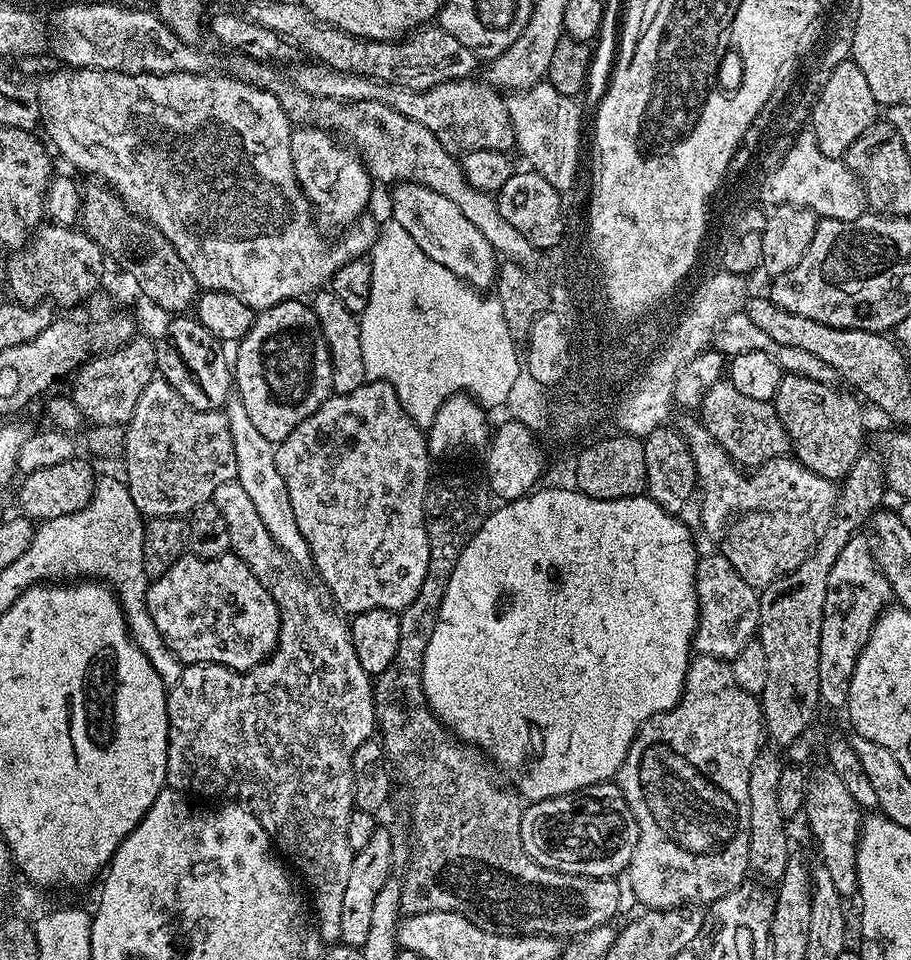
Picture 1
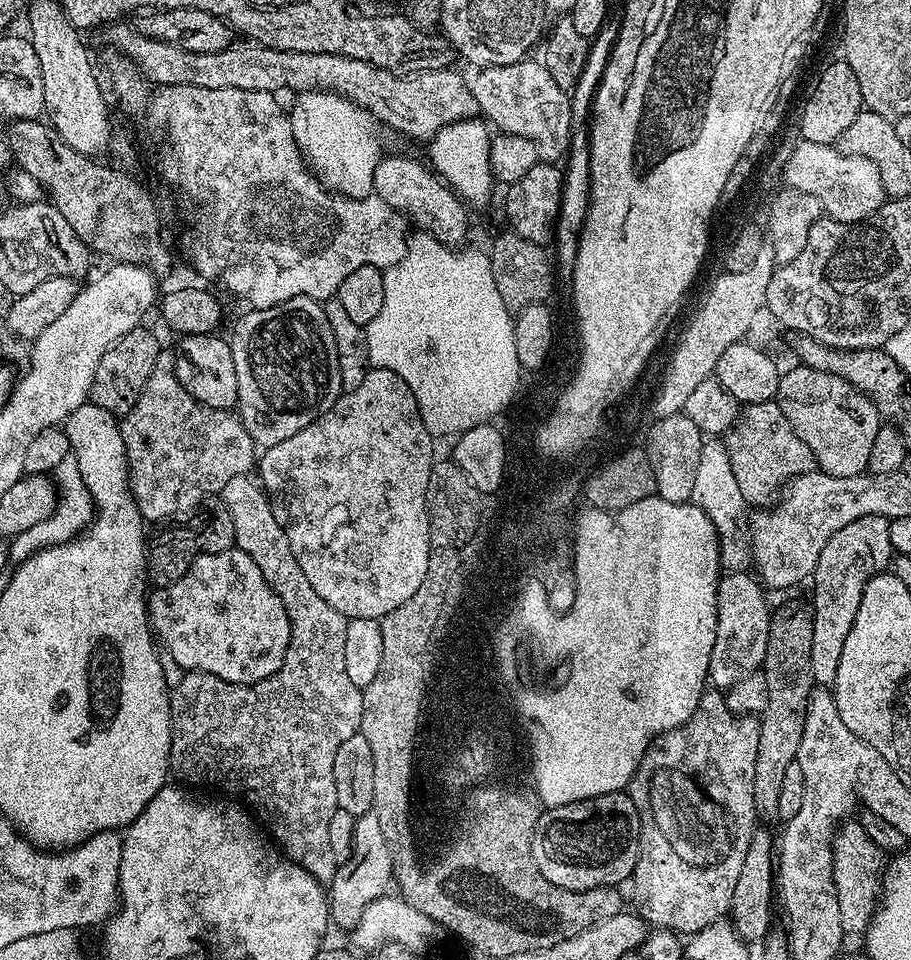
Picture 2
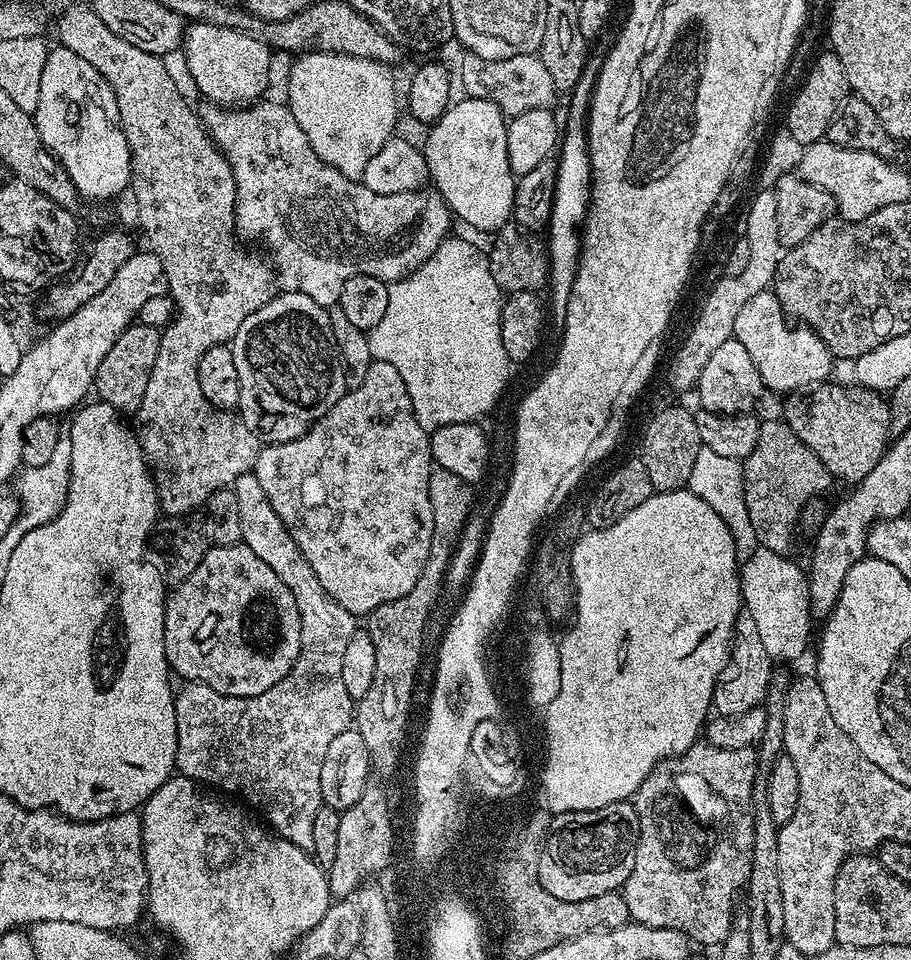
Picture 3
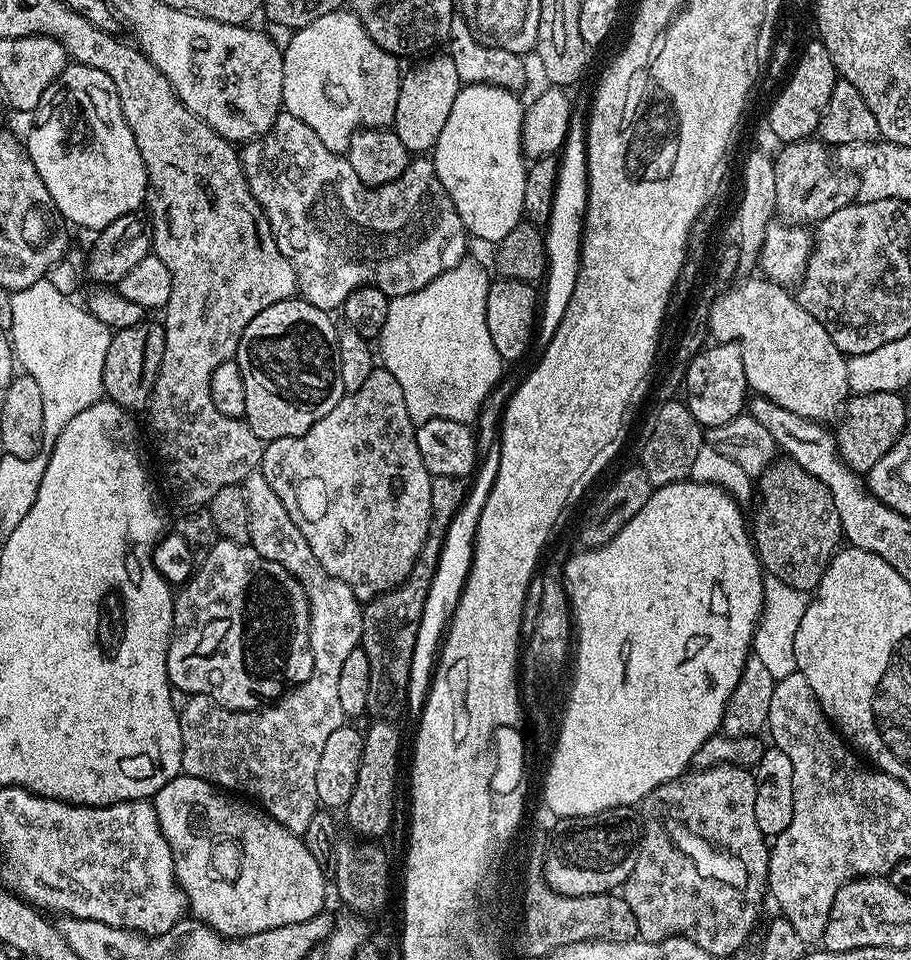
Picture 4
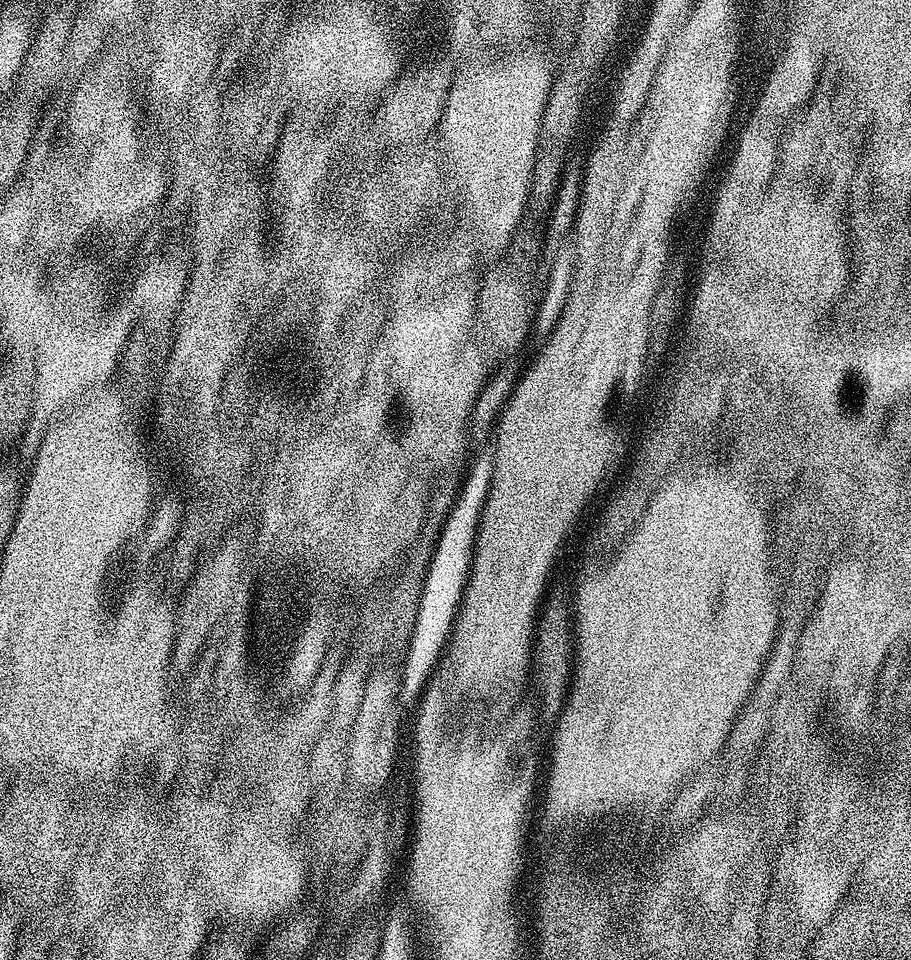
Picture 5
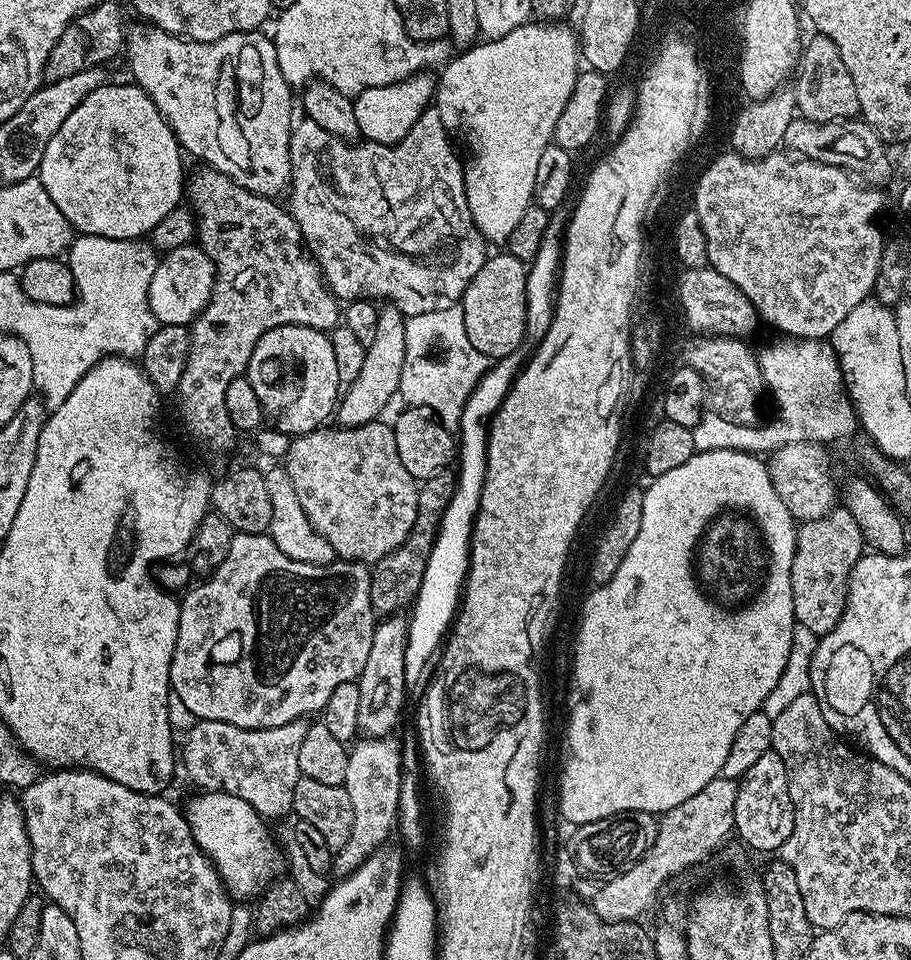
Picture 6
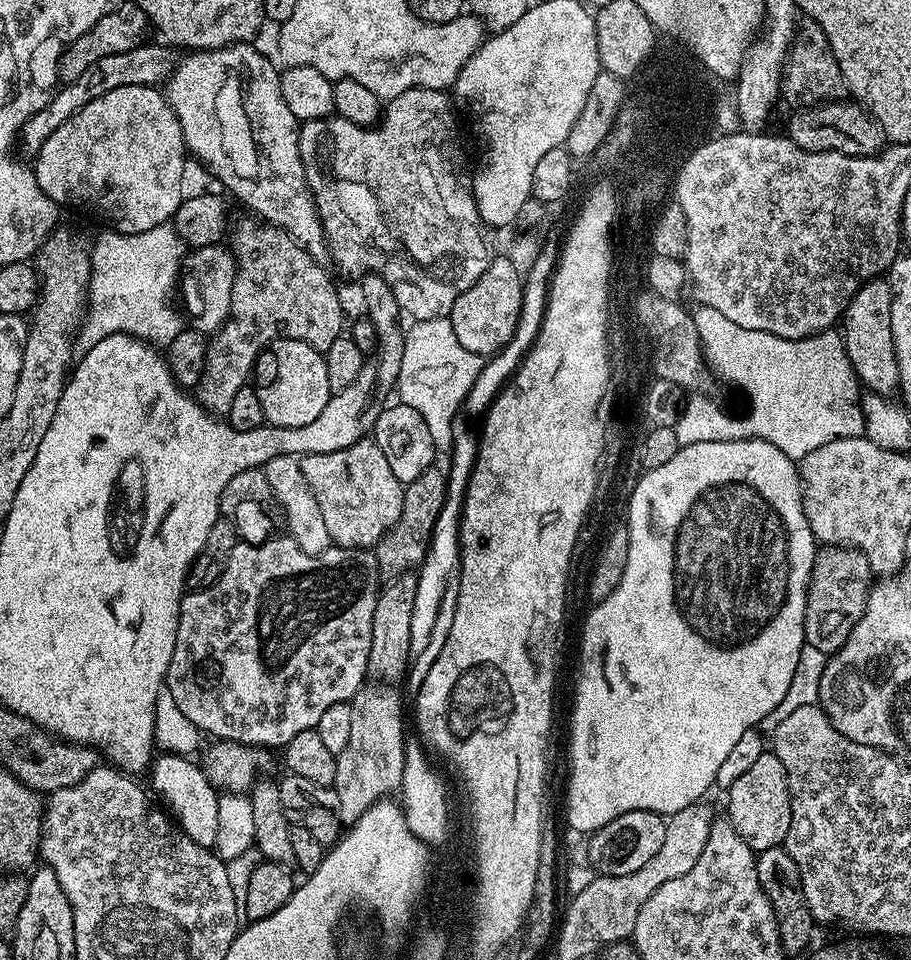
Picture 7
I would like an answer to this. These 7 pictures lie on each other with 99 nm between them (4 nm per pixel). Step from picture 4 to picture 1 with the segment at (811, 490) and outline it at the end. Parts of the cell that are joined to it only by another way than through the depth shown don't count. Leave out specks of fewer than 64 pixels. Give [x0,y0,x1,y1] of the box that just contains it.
[698,378,789,470]

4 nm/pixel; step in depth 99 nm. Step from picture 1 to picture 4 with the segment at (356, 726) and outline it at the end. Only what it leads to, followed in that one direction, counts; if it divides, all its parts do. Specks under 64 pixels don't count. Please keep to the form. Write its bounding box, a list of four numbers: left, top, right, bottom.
[179,470,362,837]

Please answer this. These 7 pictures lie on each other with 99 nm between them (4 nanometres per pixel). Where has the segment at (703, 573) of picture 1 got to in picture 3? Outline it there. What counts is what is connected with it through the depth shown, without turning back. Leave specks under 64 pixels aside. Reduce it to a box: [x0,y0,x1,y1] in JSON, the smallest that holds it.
[712,614,774,718]

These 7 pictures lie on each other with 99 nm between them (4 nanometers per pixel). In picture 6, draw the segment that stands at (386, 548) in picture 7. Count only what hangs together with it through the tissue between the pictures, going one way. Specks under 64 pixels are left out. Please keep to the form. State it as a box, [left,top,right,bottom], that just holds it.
[370,470,456,617]

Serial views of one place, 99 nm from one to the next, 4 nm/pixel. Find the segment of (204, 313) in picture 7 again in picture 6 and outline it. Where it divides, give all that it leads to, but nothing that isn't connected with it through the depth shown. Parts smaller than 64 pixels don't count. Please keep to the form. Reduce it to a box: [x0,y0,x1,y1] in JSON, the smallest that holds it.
[150,243,216,325]

